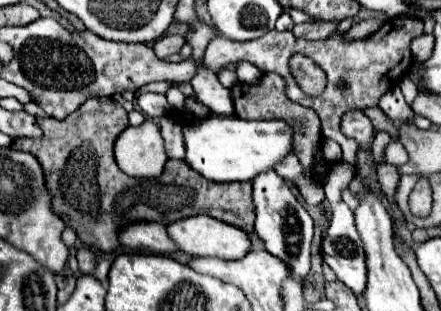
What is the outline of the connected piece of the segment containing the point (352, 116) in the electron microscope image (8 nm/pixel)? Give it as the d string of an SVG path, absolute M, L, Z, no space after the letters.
M352 110L342 118L342 132L354 138L358 144L368 144L372 140L374 126L362 110Z

